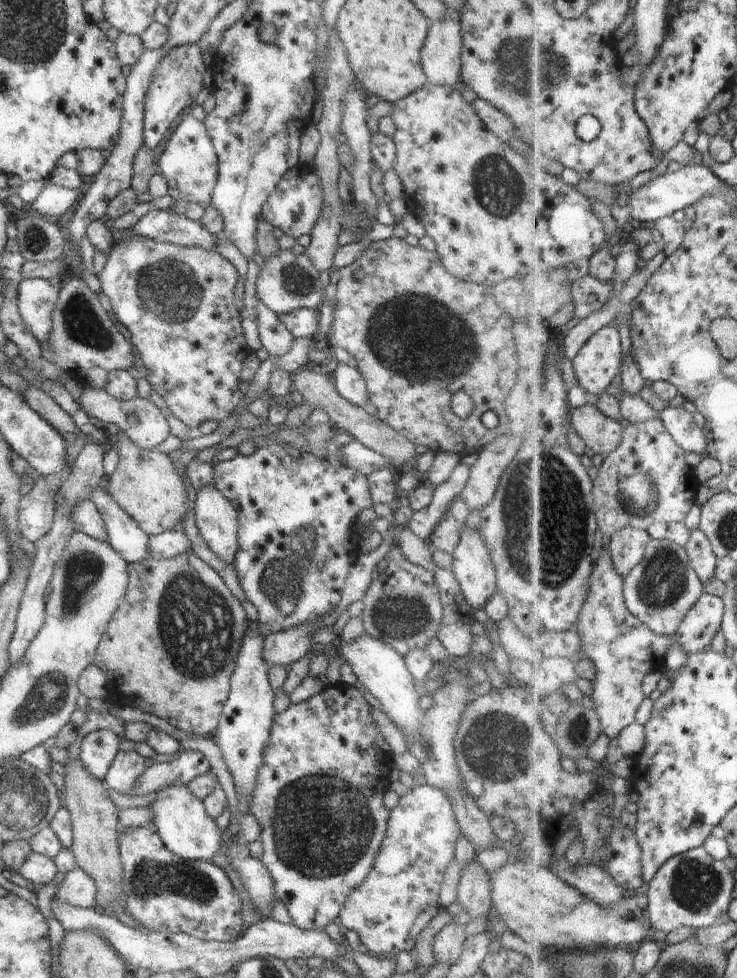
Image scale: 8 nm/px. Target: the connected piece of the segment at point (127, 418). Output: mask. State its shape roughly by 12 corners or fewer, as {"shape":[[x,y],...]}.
{"shape":[[85,387],[79,405],[118,426],[138,448],[152,451],[170,435],[148,398],[112,398]]}

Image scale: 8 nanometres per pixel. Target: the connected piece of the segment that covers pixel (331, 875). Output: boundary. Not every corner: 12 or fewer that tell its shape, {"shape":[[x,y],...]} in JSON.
{"shape":[[344,682],[275,712],[250,814],[324,932],[386,836],[393,752]]}

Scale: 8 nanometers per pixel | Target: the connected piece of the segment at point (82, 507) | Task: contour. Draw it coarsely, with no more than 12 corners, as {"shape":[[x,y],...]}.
{"shape":[[91,500],[70,508],[77,532],[108,542],[104,520]]}

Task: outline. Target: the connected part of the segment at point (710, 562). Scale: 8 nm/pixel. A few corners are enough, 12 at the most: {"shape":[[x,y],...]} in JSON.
{"shape":[[701,527],[687,549],[703,584],[716,578],[718,560]]}

